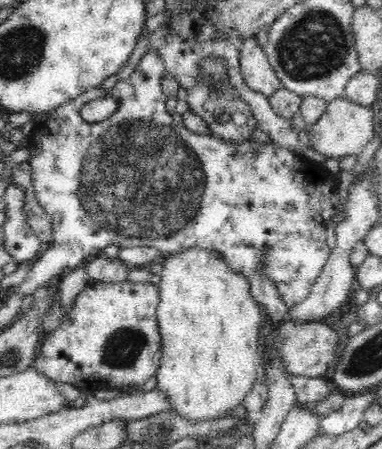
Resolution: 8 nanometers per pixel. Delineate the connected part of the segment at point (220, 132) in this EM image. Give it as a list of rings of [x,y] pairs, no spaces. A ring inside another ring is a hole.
[[[207,56],[201,60],[199,68],[198,86],[187,90],[187,104],[189,110],[201,117],[209,126],[209,136],[219,136],[226,142],[234,142],[236,146],[243,146],[245,142],[253,142],[252,133],[259,129],[259,123],[255,121],[251,108],[241,100],[241,93],[233,90],[229,76],[226,74],[224,58]]]

